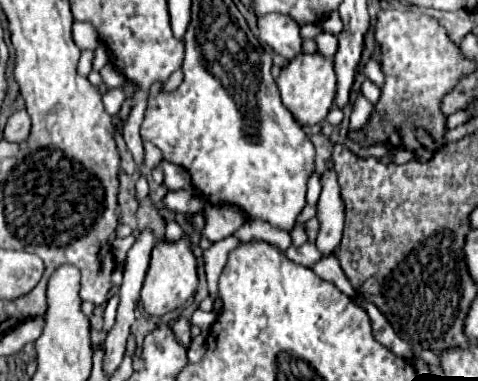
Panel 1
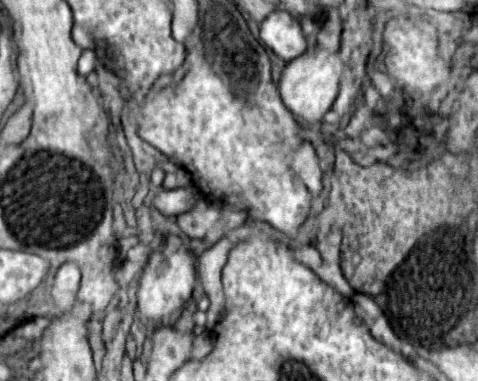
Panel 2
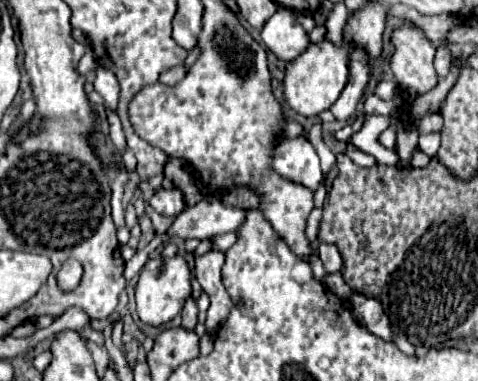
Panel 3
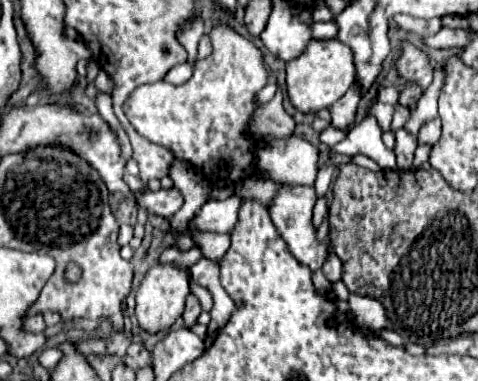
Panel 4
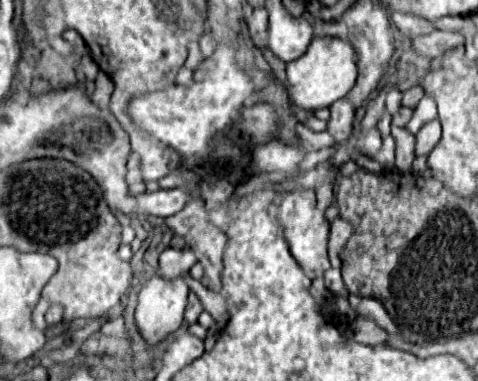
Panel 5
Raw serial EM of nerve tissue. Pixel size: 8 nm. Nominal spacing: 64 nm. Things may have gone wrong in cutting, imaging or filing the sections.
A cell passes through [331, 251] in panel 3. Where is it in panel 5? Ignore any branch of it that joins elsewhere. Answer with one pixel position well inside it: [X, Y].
[333, 277]

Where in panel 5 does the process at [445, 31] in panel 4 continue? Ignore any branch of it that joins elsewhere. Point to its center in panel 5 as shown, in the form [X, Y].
[434, 45]

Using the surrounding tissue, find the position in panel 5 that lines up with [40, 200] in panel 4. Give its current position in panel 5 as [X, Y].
[40, 200]

